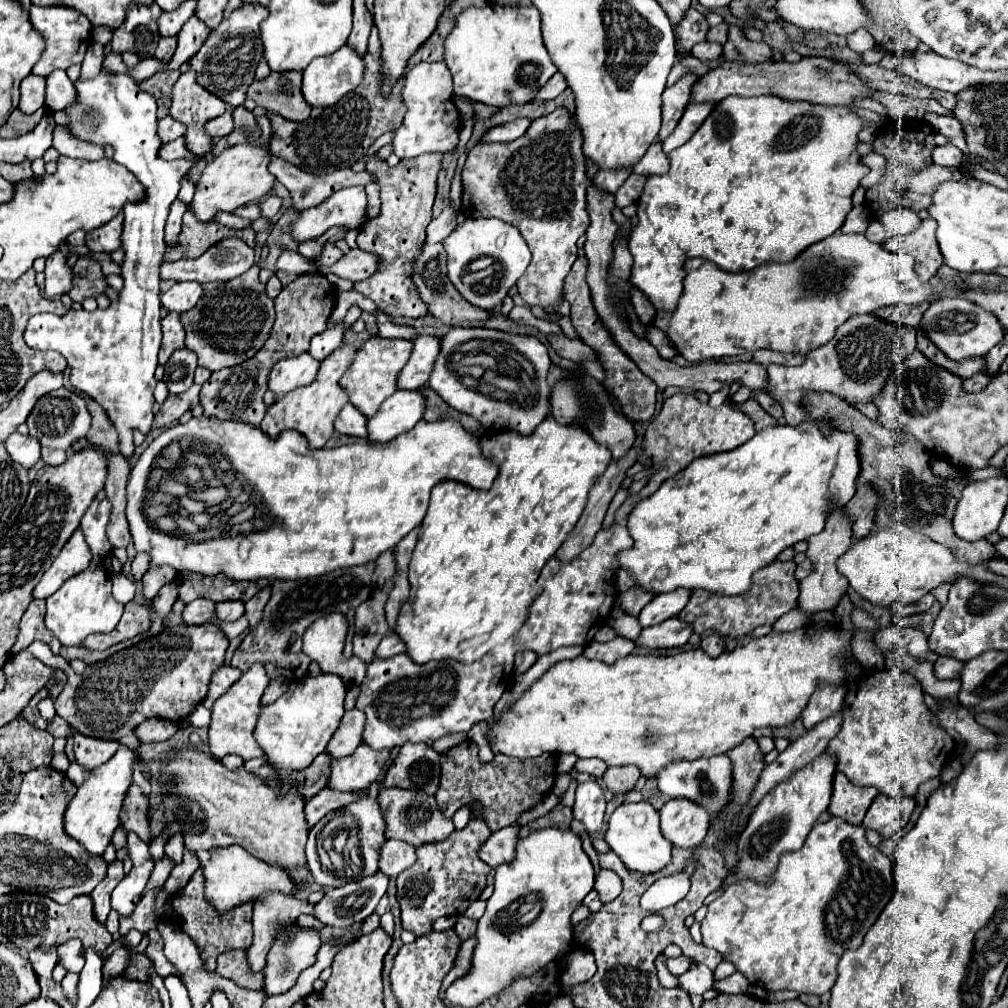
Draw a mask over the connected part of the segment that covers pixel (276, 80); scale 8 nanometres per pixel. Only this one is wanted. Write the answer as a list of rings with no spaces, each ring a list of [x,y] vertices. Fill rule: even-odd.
[[[270,71],[266,79],[254,81],[250,85],[246,97],[254,99],[256,105],[292,121],[306,121],[312,111],[306,99],[302,97],[302,71]]]

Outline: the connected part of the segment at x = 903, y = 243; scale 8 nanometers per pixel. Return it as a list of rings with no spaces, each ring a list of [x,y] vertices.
[[[928,217],[916,231],[900,237],[896,235],[884,243],[884,249],[898,255],[912,255],[916,259],[914,271],[922,283],[928,283],[944,263],[942,253],[938,249],[938,241],[934,237],[934,229],[934,219]]]

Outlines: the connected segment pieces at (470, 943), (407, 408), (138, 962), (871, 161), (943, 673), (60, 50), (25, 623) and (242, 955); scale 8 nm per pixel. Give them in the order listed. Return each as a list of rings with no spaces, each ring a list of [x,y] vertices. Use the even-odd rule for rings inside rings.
[[[470,937],[470,939],[466,939],[466,941],[462,941],[460,951],[458,951],[456,961],[454,961],[454,967],[450,969],[450,973],[448,973],[448,975],[444,977],[444,981],[442,981],[442,987],[440,987],[441,999],[444,999],[444,991],[450,987],[450,983],[454,983],[454,979],[456,979],[458,975],[464,975],[464,973],[466,973],[466,969],[468,969],[468,965],[470,965],[470,957],[472,957],[474,947],[476,947],[476,937]]]
[[[420,389],[396,391],[380,405],[380,411],[368,419],[368,439],[386,443],[410,431],[422,419],[424,409],[426,397]]]
[[[130,953],[130,959],[128,959],[128,967],[124,971],[124,977],[126,979],[140,979],[144,983],[150,981],[150,967],[154,963],[144,955],[144,953]]]
[[[870,153],[868,157],[862,157],[862,163],[870,167],[870,173],[860,181],[860,185],[864,189],[870,189],[876,183],[880,183],[880,179],[884,177],[884,173],[886,173],[886,159],[882,155],[878,155],[878,153]]]
[[[938,657],[934,663],[934,673],[938,679],[958,679],[964,661],[954,661],[952,657]]]
[[[32,5],[30,7],[30,21],[38,31],[42,31],[42,35],[46,39],[44,55],[40,57],[40,61],[32,69],[34,75],[46,77],[56,69],[68,69],[70,65],[80,65],[84,61],[86,49],[92,43],[92,25],[90,25],[88,17],[82,17],[82,13],[78,13],[74,9],[64,9],[60,5],[54,5],[54,7]]]
[[[34,599],[20,621],[20,635],[16,645],[12,647],[12,653],[26,649],[32,641],[44,641],[46,645],[50,645],[54,653],[60,651],[62,643],[54,637],[54,633],[50,633],[50,629],[46,629],[44,615],[46,615],[46,599]]]
[[[234,949],[234,951],[222,953],[216,961],[216,973],[232,979],[238,987],[262,989],[264,985],[264,971],[250,973],[250,967],[246,961],[246,949]]]

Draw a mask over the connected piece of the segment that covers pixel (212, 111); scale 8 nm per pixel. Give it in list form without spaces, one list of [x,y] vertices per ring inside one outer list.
[[[186,71],[180,75],[172,89],[172,107],[170,115],[186,123],[186,143],[188,149],[196,155],[206,155],[212,149],[212,139],[204,133],[204,123],[226,111],[226,103],[220,97],[214,97],[208,89],[198,85],[196,73]]]

